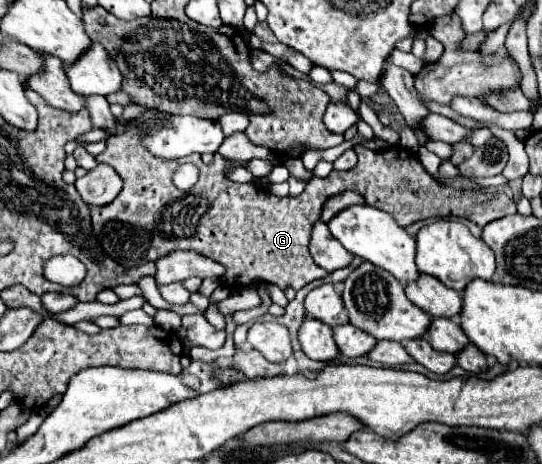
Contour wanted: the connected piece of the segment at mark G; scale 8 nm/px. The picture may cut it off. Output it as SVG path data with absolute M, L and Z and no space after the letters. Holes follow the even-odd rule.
M147 119L137 127L131 127L123 135L107 139L107 149L97 159L111 165L123 179L123 191L117 199L101 209L91 207L93 233L101 241L109 257L121 261L125 267L137 267L175 249L197 251L221 265L227 273L221 277L223 285L249 287L257 281L273 283L281 291L293 287L299 291L315 279L323 279L327 273L313 265L309 255L309 239L313 225L321 219L323 203L339 193L357 191L365 197L365 203L377 207L395 217L401 227L429 219L429 217L465 217L485 227L487 223L513 215L515 203L505 193L485 193L475 189L451 189L437 183L419 159L401 145L393 149L371 151L357 145L359 163L349 171L331 171L329 177L313 177L305 191L297 197L277 197L257 183L241 185L227 179L229 167L245 167L246 162L227 161L219 153L211 165L205 165L197 153L185 159L161 159L149 153L141 143L141 135L151 129L165 127L159 119ZM181 163L195 163L199 167L199 181L191 191L179 191L171 175Z

